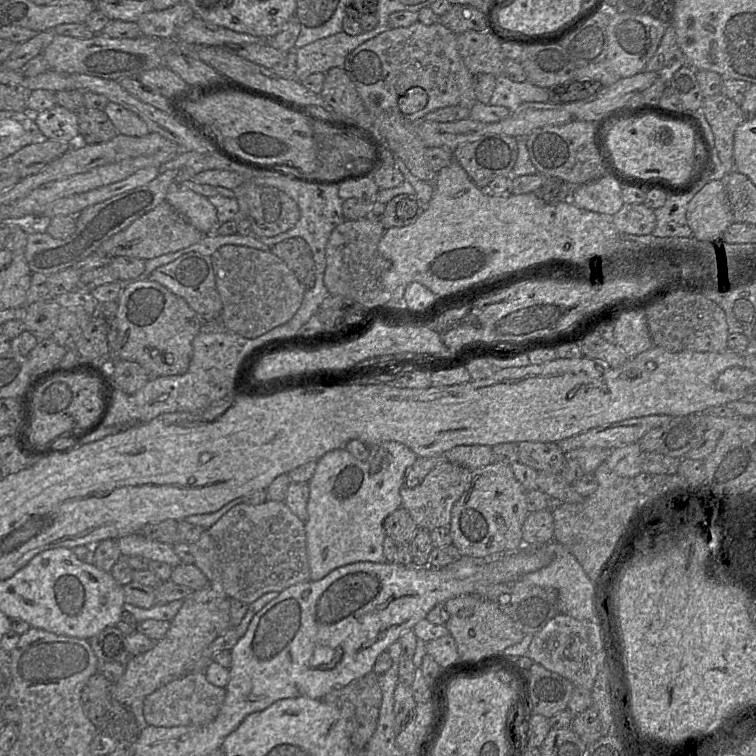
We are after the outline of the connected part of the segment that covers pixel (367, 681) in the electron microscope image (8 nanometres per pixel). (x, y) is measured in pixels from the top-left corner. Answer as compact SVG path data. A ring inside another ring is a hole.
M371 671L346 686L333 689L323 700L340 709L352 744L357 749L365 749L376 730L382 702L379 675Z

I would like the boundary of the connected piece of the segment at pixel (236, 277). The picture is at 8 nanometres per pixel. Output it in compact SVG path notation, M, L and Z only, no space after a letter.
M224 245L211 255L216 289L222 302L223 328L254 339L289 321L299 309L304 286L287 265L271 251Z

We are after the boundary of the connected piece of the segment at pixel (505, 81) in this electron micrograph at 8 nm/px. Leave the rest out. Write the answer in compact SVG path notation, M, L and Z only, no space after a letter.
M502 73L496 77L495 89L489 104L504 106L511 111L524 102L548 101L549 90L547 88L535 86L527 80L514 82Z

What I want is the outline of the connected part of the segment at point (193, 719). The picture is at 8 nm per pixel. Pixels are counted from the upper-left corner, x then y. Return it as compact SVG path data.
M191 672L160 687L144 699L143 715L148 726L202 726L218 715L226 697L226 689L211 684L204 672Z

